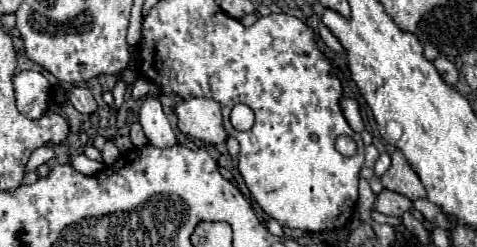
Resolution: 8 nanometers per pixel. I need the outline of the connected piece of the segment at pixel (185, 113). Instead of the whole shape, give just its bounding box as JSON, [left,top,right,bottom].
[171,98,227,144]

